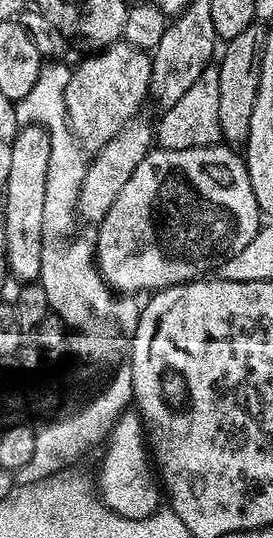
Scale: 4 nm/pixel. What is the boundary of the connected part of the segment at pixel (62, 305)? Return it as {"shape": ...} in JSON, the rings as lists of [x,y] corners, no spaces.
{"shape":[[[61,59],[41,66],[39,79],[35,79],[35,87],[23,99],[16,102],[18,126],[42,125],[51,139],[51,163],[47,163],[47,199],[43,203],[43,263],[39,282],[46,291],[50,310],[58,313],[63,319],[66,330],[64,348],[69,349],[69,382],[63,385],[63,409],[65,414],[58,421],[49,421],[42,429],[35,432],[35,455],[31,455],[31,463],[27,467],[16,470],[17,485],[39,483],[48,477],[56,477],[68,465],[73,465],[88,449],[108,438],[112,428],[116,425],[121,414],[130,408],[133,399],[133,384],[131,383],[131,363],[129,356],[133,350],[133,336],[135,327],[141,318],[141,305],[132,296],[122,295],[112,289],[101,277],[101,270],[92,260],[81,261],[85,253],[79,246],[73,245],[69,249],[68,229],[73,220],[78,220],[77,200],[79,191],[83,187],[83,175],[87,164],[86,150],[77,142],[77,136],[69,130],[69,116],[65,110],[65,92],[69,82],[70,66],[64,65]]]}

